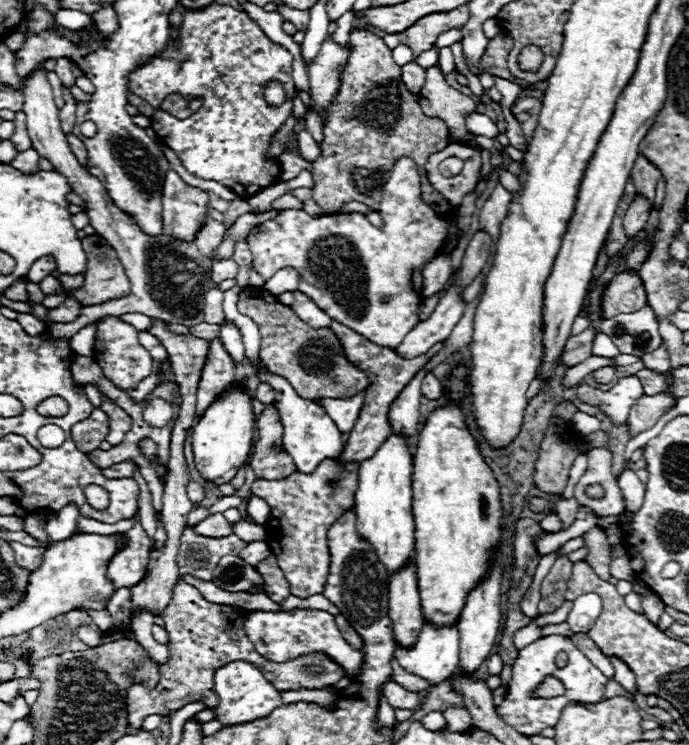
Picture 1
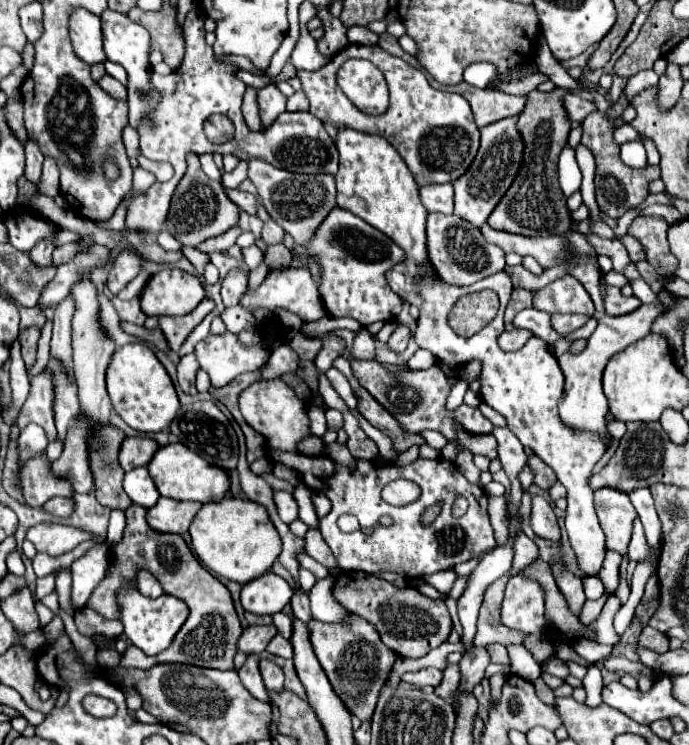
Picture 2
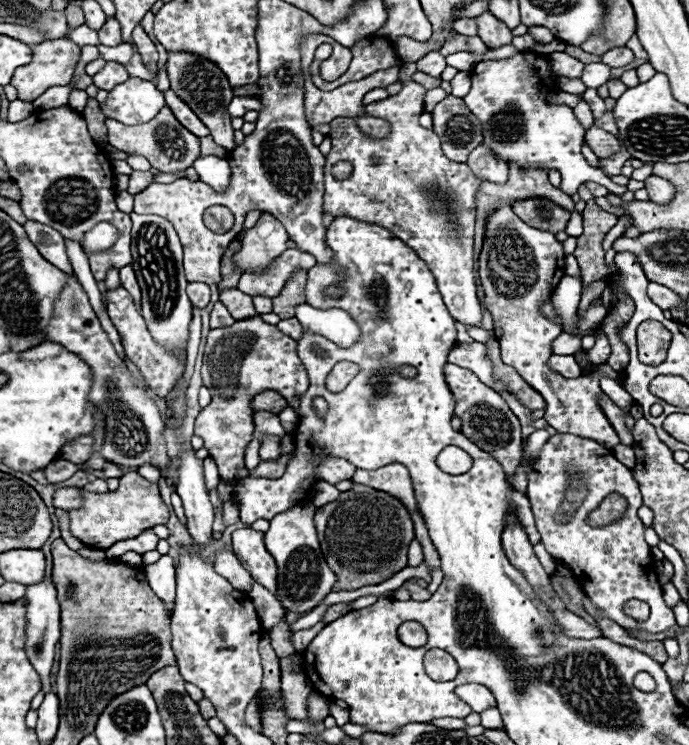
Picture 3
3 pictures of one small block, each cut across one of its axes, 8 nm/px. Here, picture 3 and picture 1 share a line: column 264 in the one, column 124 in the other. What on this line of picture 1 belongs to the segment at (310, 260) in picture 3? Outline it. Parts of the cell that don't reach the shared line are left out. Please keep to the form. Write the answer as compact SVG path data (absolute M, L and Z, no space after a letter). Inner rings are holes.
M90 234L82 238L82 246L88 256L88 272L86 272L86 282L82 288L68 292L64 290L68 296L74 296L82 306L92 306L92 304L102 304L108 302L112 298L124 298L130 292L130 284L128 284L128 276L116 256L116 252L112 250L112 246L100 236L100 234Z

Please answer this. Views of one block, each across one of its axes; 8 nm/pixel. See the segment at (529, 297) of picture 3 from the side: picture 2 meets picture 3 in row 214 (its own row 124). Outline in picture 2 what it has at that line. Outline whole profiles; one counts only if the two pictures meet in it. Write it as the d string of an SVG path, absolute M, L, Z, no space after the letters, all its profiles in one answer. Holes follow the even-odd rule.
M510 116L504 120L498 120L496 124L488 124L480 130L480 150L470 164L468 172L460 176L460 180L454 182L454 214L460 216L462 220L482 226L488 216L492 214L494 206L500 202L500 198L506 194L510 188L512 180L516 178L516 172L520 170L520 160L524 154L524 140L516 128L518 116Z

